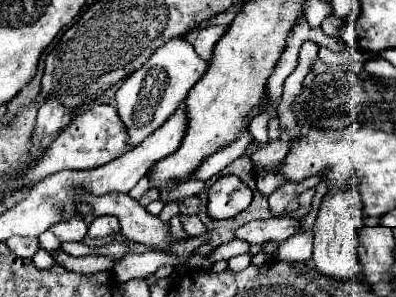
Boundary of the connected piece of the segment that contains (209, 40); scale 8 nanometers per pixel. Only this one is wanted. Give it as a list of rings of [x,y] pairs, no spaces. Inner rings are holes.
[[[213,25],[213,27],[205,27],[205,29],[201,29],[199,35],[197,35],[195,41],[193,41],[195,51],[197,51],[205,61],[209,61],[209,59],[213,57],[213,47],[217,45],[217,41],[221,39],[221,35],[223,35],[225,31],[227,31],[227,29],[219,27],[219,25]]]

